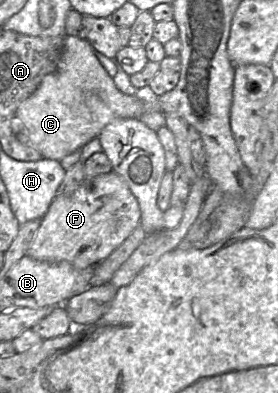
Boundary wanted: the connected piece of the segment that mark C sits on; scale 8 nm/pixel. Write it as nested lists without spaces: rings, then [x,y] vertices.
[[[67,35],[57,68],[46,75],[35,91],[22,101],[16,111],[28,130],[28,146],[44,158],[61,161],[81,149],[102,129],[118,118],[140,118],[145,112],[143,102],[135,95],[122,93],[85,39]]]

